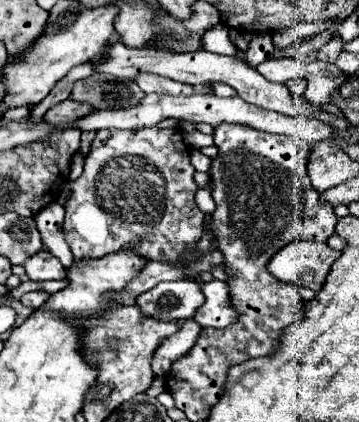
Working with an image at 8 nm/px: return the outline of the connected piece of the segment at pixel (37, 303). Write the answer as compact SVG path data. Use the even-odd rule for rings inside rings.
M28 292L28 294L24 294L24 296L20 298L20 302L22 302L24 306L28 306L28 308L38 310L38 308L48 300L48 296L50 296L50 294L46 294L46 292Z

